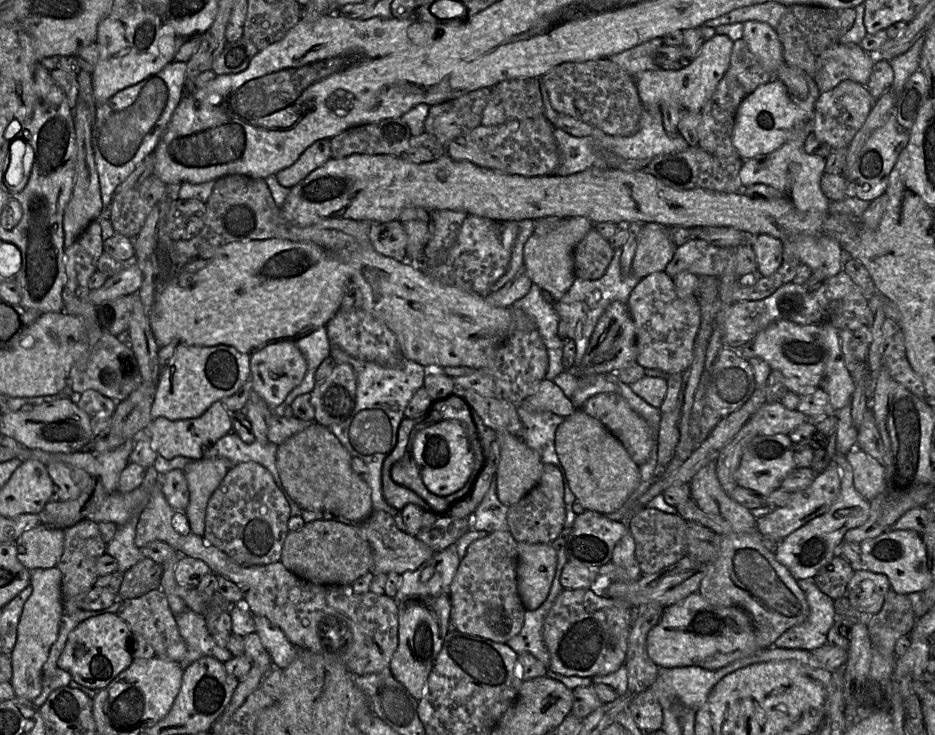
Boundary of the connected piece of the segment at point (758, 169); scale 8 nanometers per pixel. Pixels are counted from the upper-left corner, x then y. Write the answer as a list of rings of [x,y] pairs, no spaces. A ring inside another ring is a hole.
[[[796,130],[793,138],[775,151],[744,160],[739,171],[743,188],[756,183],[766,184],[779,190],[801,212],[829,213],[830,200],[820,185],[821,177],[825,173],[826,159],[805,152],[804,143],[808,135],[803,130]]]

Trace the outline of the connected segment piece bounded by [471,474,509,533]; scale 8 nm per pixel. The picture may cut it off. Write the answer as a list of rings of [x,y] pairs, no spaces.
[[[496,474],[484,499],[471,516],[471,528],[486,531],[508,531],[507,514],[509,507],[501,503],[497,496]]]

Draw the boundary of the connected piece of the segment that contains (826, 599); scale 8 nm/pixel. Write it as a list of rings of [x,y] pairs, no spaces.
[[[813,579],[797,583],[806,596],[809,616],[802,624],[786,630],[772,647],[811,652],[827,643],[828,632],[836,620],[834,600],[820,591]]]

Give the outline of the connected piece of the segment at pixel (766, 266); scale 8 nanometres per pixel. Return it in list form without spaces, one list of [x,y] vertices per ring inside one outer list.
[[[771,235],[751,236],[748,242],[756,255],[757,269],[762,276],[772,275],[783,260],[783,242]]]

